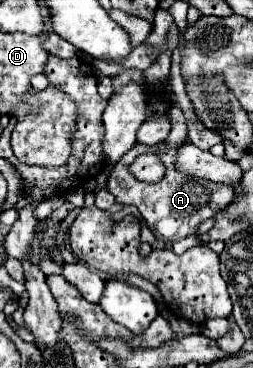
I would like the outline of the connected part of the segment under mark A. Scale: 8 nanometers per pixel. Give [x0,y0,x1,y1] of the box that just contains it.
[107,143,235,243]

